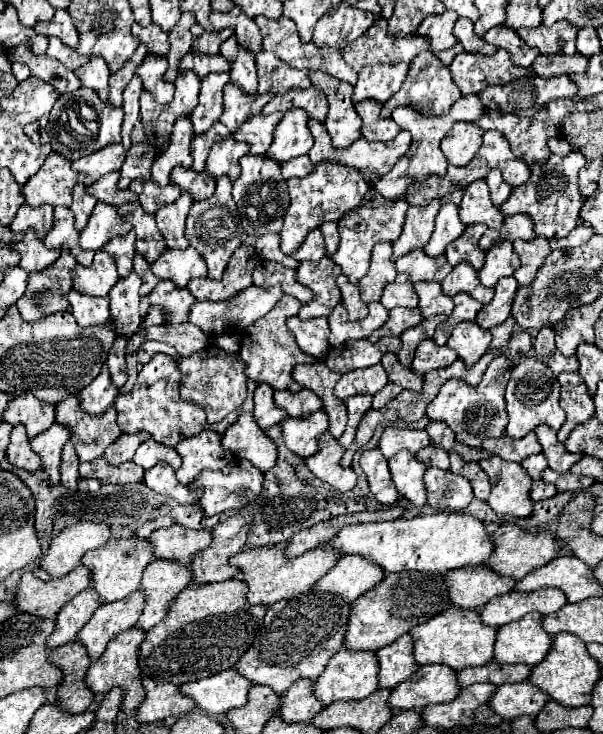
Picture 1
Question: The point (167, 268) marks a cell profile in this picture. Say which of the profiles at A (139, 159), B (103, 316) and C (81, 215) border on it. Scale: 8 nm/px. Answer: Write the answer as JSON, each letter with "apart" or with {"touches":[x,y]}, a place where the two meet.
{"A":"apart","B":"apart","C":"apart"}

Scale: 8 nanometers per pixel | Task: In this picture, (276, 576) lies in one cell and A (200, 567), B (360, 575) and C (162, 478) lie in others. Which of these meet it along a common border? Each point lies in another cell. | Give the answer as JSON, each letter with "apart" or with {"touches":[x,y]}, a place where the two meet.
{"A":{"touches":[232,565]},"B":{"touches":[324,573]},"C":"apart"}

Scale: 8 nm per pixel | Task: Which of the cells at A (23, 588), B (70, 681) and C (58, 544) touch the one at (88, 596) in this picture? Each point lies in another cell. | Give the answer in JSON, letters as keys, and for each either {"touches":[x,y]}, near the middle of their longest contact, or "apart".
{"A":{"touches":[69,600]},"B":{"touches":[62,645]},"C":"apart"}

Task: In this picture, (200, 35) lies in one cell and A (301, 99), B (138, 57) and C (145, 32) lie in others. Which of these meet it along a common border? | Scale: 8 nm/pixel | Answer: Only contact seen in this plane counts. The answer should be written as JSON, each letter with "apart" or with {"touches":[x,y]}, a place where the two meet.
{"A":"apart","B":"apart","C":"apart"}

